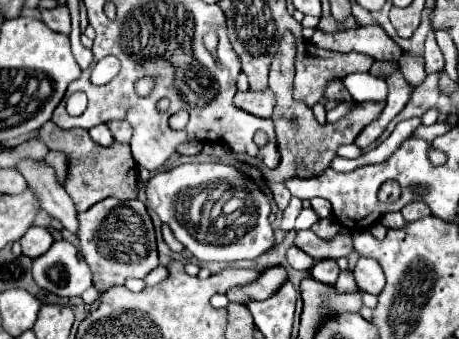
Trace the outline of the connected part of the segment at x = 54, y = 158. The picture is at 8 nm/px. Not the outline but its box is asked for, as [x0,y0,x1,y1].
[45,151,67,183]

